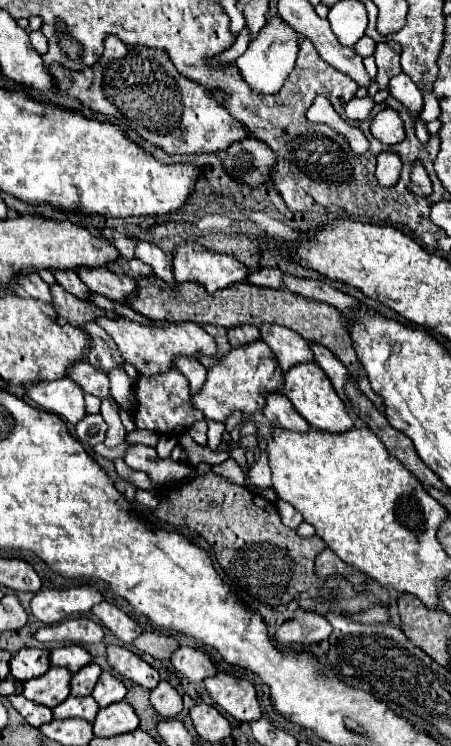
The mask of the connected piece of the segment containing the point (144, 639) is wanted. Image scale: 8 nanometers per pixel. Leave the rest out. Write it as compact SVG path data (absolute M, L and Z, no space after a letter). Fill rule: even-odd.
M143 632L135 642L133 646L139 650L139 652L145 652L153 658L159 658L159 660L169 660L171 654L179 648L177 640L171 638L171 636L161 636L161 634L155 634L155 632Z

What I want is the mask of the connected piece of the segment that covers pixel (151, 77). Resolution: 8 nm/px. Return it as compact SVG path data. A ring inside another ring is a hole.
M109 36L105 40L105 52L93 68L73 72L51 64L49 72L67 96L81 100L83 106L91 108L95 114L103 114L111 122L133 128L141 138L163 148L171 156L221 152L249 136L243 124L229 116L201 84L177 72L167 52L155 48L127 46L117 40L117 36Z

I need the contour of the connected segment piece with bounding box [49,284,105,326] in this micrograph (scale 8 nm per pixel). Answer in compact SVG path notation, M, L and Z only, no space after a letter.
M51 284L51 298L53 298L53 308L57 312L57 320L59 324L73 324L73 326L83 326L89 320L95 320L99 314L105 314L103 310L99 310L95 304L91 304L89 300L79 300L73 294L65 292L65 288L61 288L59 284Z

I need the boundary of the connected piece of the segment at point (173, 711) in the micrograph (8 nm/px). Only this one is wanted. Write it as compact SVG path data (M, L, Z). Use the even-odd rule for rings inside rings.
M163 680L151 692L151 704L165 718L173 718L183 710L183 700L181 700L179 692L171 684L167 684Z

